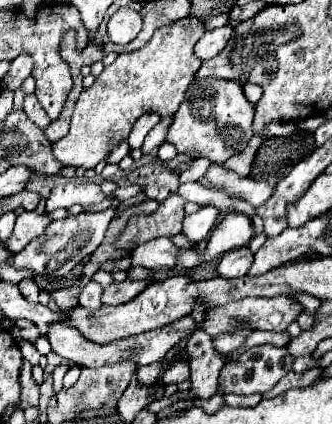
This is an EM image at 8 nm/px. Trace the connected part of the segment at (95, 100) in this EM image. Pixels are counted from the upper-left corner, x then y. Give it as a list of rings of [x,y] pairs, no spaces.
[[[189,16],[159,28],[141,50],[119,54],[119,58],[111,66],[105,66],[101,76],[95,78],[95,84],[81,92],[71,116],[69,134],[53,144],[53,156],[63,166],[95,168],[105,158],[105,148],[115,148],[129,136],[139,116],[147,112],[157,112],[161,118],[173,116],[201,66],[201,60],[193,54],[193,46],[203,32],[201,22]]]

